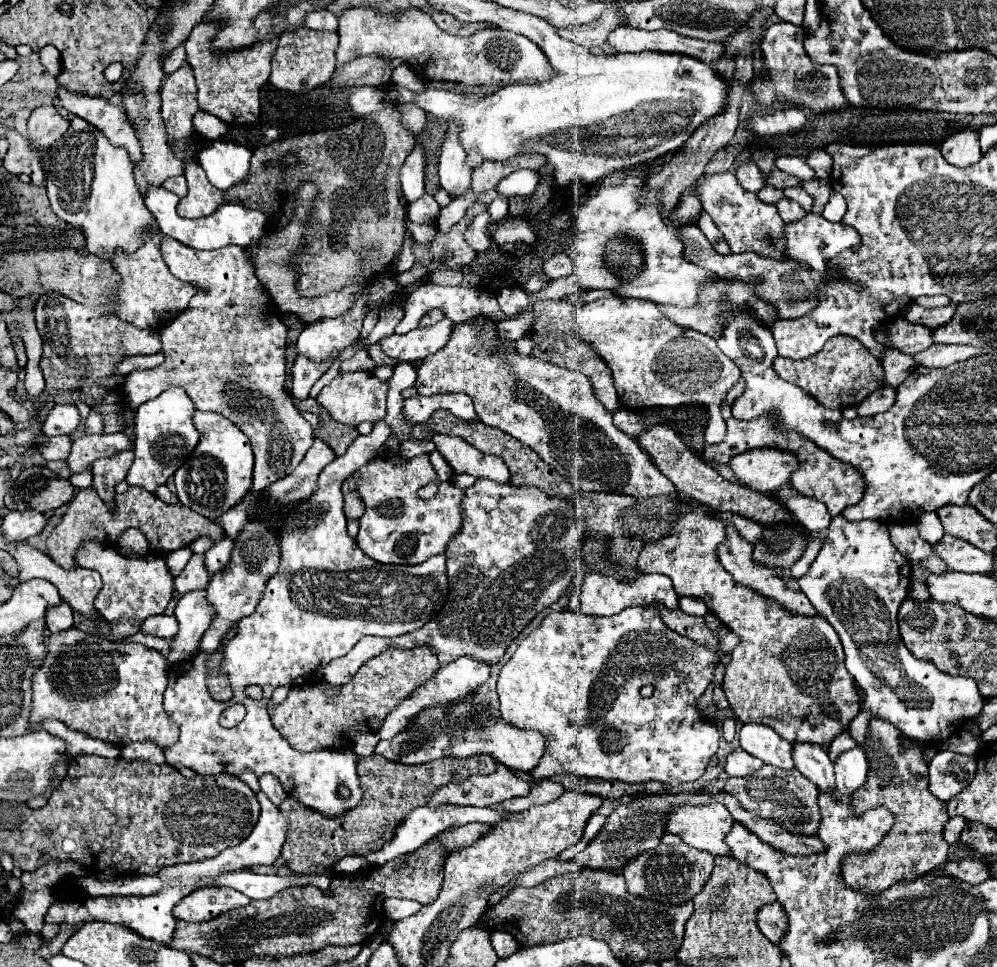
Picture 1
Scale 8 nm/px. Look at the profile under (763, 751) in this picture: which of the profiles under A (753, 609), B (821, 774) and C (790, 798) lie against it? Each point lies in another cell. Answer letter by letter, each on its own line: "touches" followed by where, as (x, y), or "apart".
A: touches (770, 729)
B: touches (791, 756)
C: touches (779, 767)

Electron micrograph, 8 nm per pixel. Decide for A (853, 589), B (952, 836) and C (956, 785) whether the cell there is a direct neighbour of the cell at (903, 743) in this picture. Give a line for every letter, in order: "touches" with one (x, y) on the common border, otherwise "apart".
A: touches (893, 726)
B: touches (942, 834)
C: touches (929, 789)

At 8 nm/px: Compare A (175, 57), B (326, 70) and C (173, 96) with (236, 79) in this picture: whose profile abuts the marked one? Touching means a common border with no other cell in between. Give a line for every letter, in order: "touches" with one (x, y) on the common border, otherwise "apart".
A: touches (185, 54)
B: touches (271, 58)
C: touches (195, 84)

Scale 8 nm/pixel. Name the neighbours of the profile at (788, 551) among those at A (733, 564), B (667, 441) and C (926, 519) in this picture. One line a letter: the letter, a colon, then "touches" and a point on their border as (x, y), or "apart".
A: touches (758, 562)
B: touches (777, 524)
C: apart

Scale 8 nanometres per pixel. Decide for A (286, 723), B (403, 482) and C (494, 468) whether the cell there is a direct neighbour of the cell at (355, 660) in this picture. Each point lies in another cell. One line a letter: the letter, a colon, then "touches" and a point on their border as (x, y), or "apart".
A: touches (389, 649)
B: touches (461, 522)
C: touches (492, 480)

